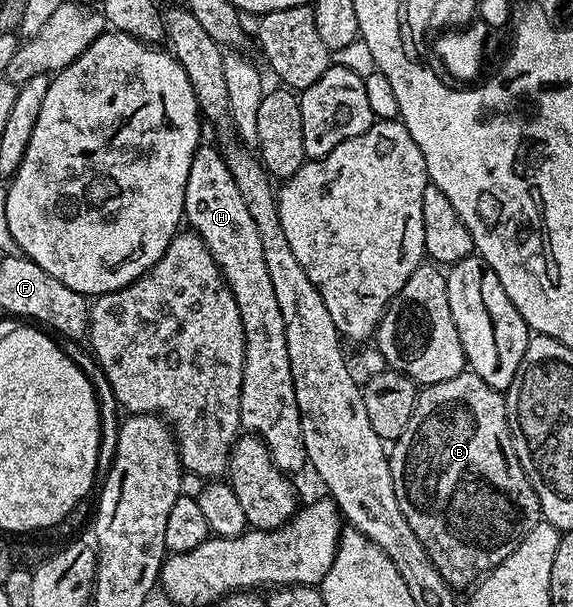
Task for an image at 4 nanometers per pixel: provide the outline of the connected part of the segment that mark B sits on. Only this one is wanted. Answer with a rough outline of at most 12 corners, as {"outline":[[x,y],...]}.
{"outline":[[423,386],[388,454],[450,587],[542,519],[505,394]]}

